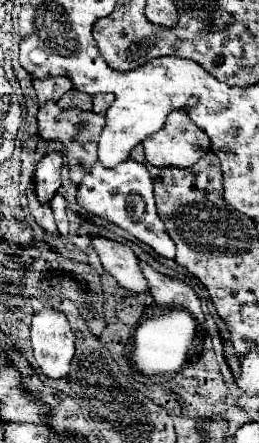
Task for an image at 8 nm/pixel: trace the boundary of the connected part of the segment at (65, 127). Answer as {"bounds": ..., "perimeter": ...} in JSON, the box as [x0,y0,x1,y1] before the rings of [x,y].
{"bounds":[38,103,106,185],"perimeter":[[[46,103],[38,111],[38,135],[44,141],[60,141],[66,149],[66,161],[70,167],[70,181],[78,185],[90,165],[96,163],[96,147],[98,147],[98,137],[104,127],[106,117],[92,113],[92,111],[80,111],[80,109],[62,109],[56,103]]]}

